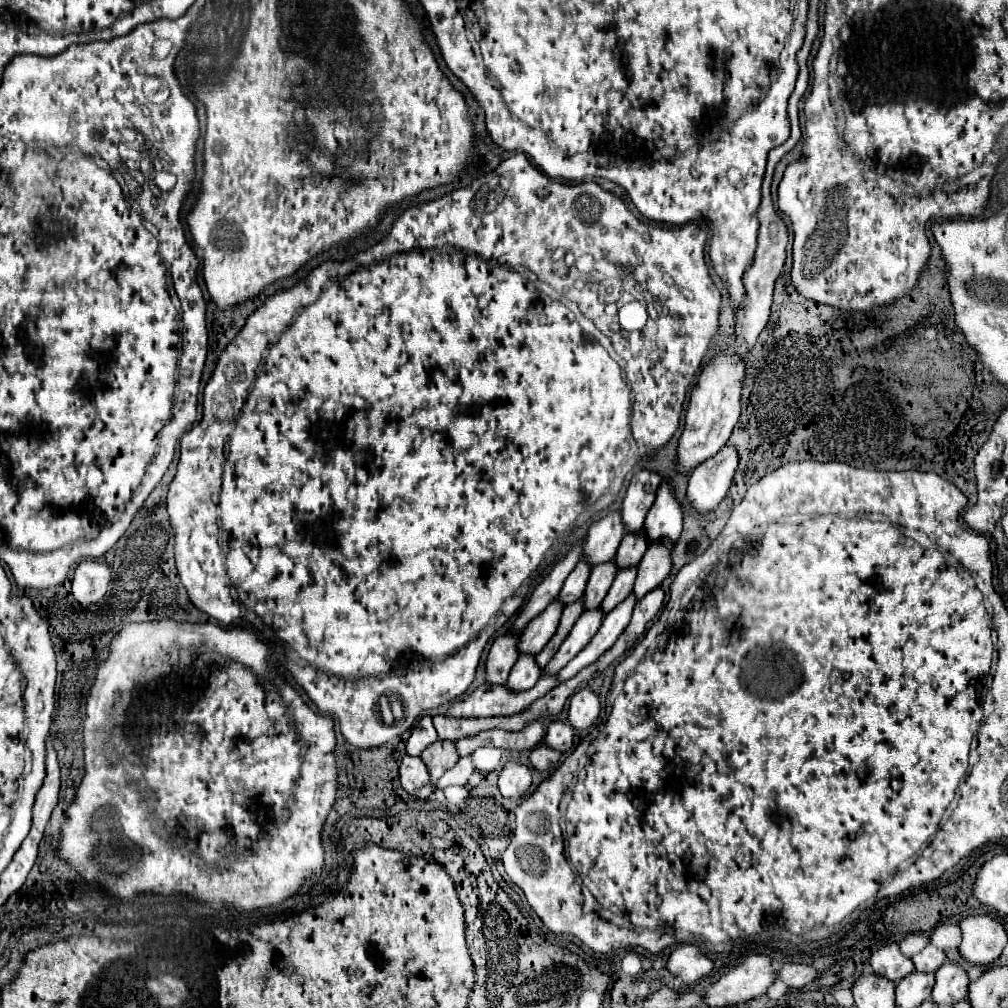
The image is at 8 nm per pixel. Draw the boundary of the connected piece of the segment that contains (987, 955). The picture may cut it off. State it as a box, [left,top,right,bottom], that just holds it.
[960,915,1006,965]

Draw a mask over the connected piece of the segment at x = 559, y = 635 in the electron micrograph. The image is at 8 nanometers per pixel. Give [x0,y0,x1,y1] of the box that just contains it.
[542,599,584,655]

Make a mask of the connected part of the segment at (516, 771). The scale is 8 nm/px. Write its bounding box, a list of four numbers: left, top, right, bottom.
[498,761,532,801]

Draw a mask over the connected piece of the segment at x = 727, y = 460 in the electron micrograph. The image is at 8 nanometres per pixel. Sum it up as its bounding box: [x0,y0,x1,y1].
[688,445,738,513]

